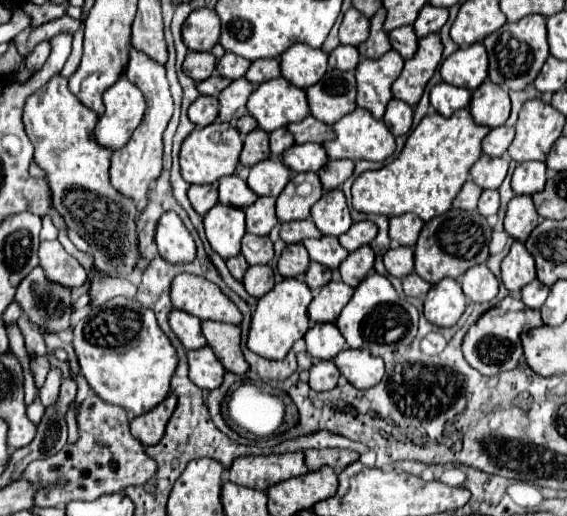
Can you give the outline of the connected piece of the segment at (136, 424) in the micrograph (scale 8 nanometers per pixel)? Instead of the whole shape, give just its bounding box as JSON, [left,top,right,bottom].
[130,393,176,445]

